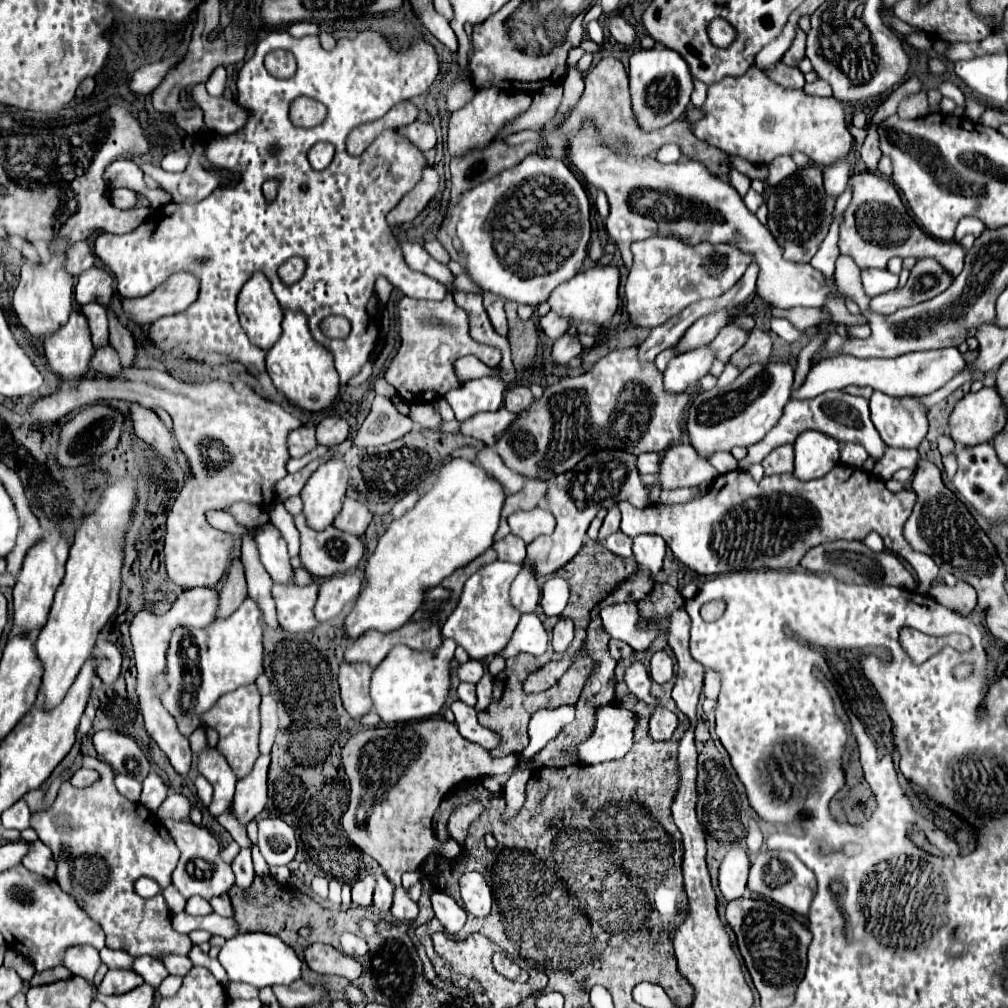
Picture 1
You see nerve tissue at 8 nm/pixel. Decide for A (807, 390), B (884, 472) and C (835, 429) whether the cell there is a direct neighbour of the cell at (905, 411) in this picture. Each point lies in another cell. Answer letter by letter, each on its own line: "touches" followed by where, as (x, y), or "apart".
A: touches (893, 395)
B: touches (900, 447)
C: touches (874, 424)

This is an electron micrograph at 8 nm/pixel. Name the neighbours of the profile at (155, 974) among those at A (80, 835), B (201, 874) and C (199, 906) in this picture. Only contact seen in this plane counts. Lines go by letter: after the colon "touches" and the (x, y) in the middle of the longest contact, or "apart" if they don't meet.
A: touches (146, 955)
B: apart
C: apart

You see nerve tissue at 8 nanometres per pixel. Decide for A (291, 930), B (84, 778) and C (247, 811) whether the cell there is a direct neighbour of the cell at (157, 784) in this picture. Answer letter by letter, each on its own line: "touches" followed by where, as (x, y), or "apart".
A: apart
B: apart
C: apart

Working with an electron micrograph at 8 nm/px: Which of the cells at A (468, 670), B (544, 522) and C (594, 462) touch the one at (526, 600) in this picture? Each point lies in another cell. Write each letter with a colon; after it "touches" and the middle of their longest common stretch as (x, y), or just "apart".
A: apart
B: apart
C: touches (532, 567)

